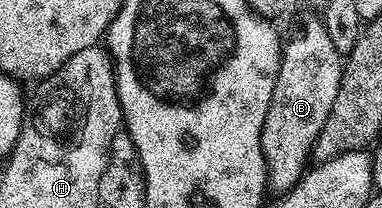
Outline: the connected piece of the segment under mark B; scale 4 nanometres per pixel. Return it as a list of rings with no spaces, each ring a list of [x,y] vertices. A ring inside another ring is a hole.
[[[321,17],[304,19],[302,27],[290,39],[285,39],[282,62],[278,66],[276,84],[272,88],[272,100],[268,104],[268,116],[264,116],[262,129],[262,151],[266,165],[266,181],[270,190],[287,192],[293,189],[307,171],[306,161],[311,161],[316,136],[320,128],[324,128],[324,120],[328,120],[328,112],[332,112],[332,100],[336,100],[336,92],[340,92],[343,61],[344,55],[332,44]]]

